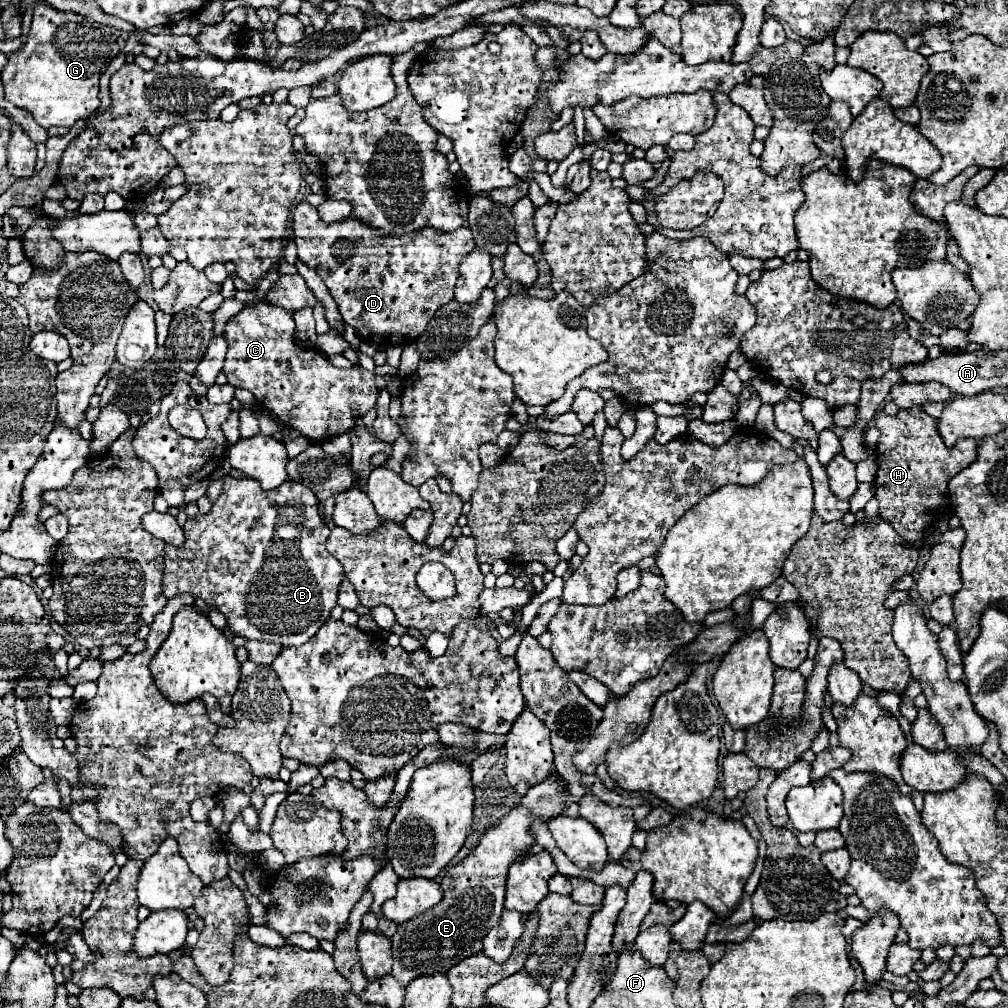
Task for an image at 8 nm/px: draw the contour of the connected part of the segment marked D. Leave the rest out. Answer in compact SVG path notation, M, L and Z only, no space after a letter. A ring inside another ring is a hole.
M308 202L296 206L292 230L296 230L298 258L326 280L344 322L358 330L364 342L376 346L416 342L416 336L424 332L436 310L454 298L458 266L476 248L470 228L458 228L448 234L422 228L408 236L378 236L354 218L326 224ZM324 256L332 256L340 268L332 272L332 264ZM344 292L350 292L350 296L344 296Z

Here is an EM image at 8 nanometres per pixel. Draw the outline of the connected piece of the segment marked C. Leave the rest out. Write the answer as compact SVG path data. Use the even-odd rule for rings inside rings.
M266 302L246 306L226 324L224 336L228 342L228 354L224 360L224 374L228 378L228 384L250 390L254 398L284 426L298 430L314 442L322 442L330 436L348 432L354 426L356 416L362 416L366 410L376 406L378 390L374 384L374 374L364 370L362 366L334 368L316 348L300 348L294 340L294 318L284 308L270 306Z

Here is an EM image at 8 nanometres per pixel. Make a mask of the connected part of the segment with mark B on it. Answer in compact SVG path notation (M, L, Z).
M226 476L224 486L222 486L222 494L214 502L212 510L208 514L198 514L196 518L186 520L184 534L186 534L186 542L182 546L166 544L166 548L164 548L164 580L162 580L162 584L164 584L166 598L174 598L176 594L184 594L184 592L192 594L196 598L202 598L208 606L214 606L218 612L222 612L226 616L228 626L236 636L242 636L246 640L274 642L280 646L300 646L300 644L308 642L310 636L314 636L318 632L318 628L330 618L330 610L336 606L338 586L340 586L340 580L344 578L344 572L342 572L342 566L338 564L338 560L332 558L330 552L326 550L326 540L330 536L330 528L324 524L324 520L318 512L318 498L306 486L286 480L280 488L262 490L260 484L252 478L236 480L232 476Z

